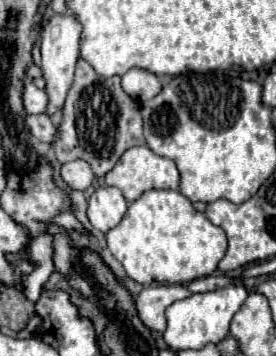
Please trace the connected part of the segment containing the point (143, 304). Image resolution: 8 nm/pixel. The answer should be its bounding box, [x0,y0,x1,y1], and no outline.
[136,284,192,332]

